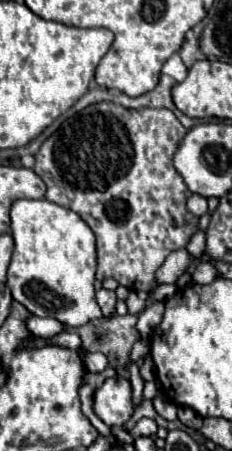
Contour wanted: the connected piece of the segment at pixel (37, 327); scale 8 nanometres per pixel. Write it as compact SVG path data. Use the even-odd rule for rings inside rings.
M31 317L29 323L27 323L27 327L29 327L29 331L31 331L33 335L43 337L43 339L45 339L45 337L55 337L55 335L59 335L59 333L65 329L65 325L63 325L61 321L51 319L51 317L47 317L47 319Z

